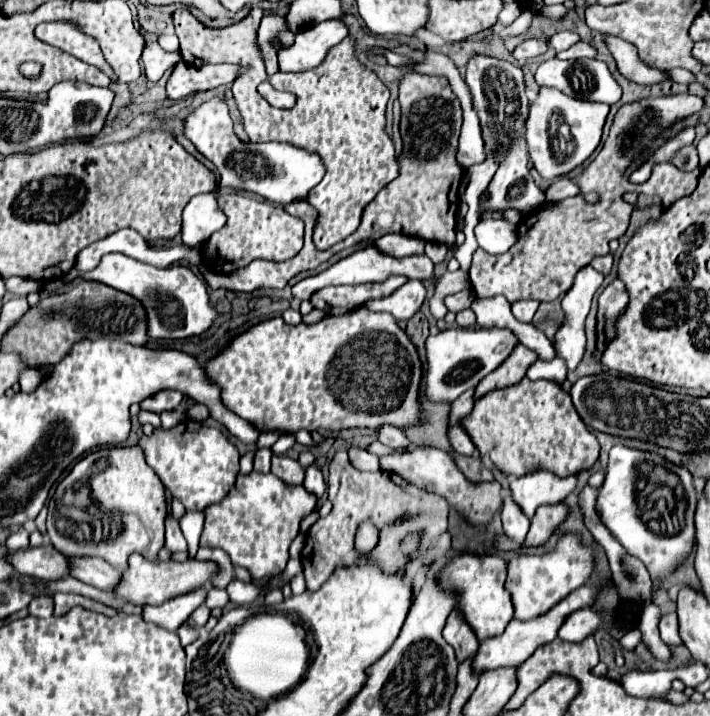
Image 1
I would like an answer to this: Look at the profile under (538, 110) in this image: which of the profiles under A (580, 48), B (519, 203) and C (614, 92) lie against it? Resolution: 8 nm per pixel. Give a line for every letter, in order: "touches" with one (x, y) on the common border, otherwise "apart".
A: apart
B: touches (527, 150)
C: touches (573, 97)

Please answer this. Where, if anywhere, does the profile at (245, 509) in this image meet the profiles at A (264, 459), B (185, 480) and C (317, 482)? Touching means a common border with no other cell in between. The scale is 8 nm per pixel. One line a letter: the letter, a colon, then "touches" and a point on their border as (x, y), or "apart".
A: touches (261, 472)
B: touches (223, 497)
C: touches (309, 492)

